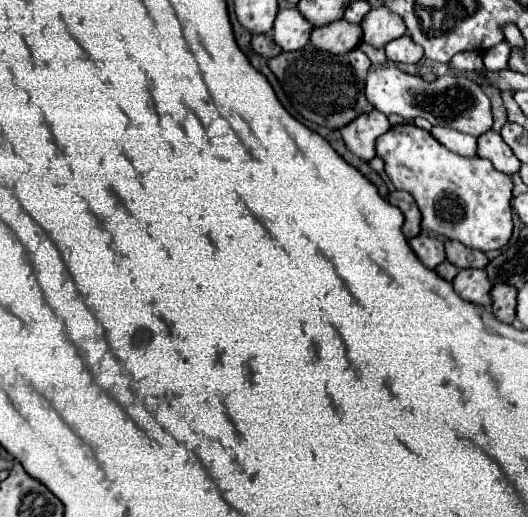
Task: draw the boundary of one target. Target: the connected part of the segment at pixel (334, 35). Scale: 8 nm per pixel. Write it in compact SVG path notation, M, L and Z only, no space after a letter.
M337 20L327 26L319 26L311 34L311 44L331 54L347 54L359 46L363 30L359 24Z

